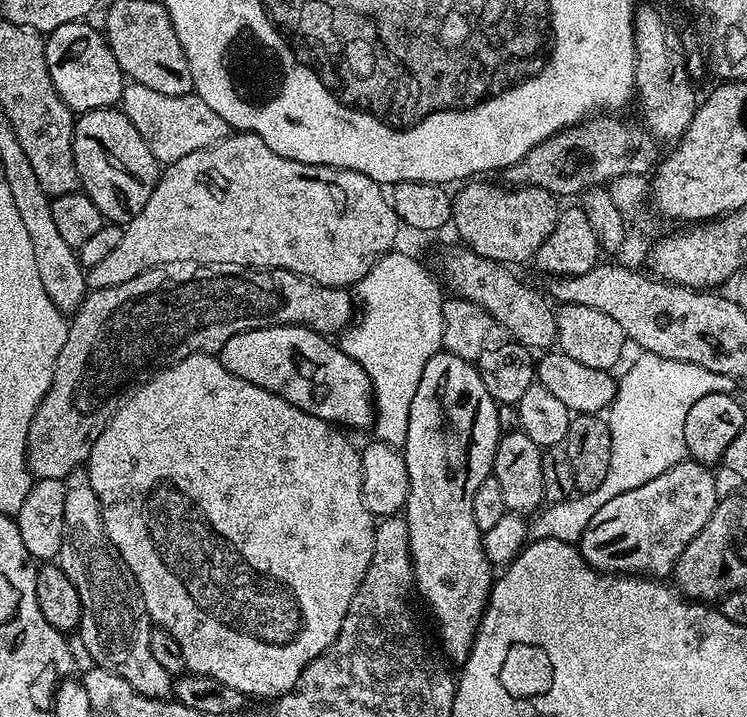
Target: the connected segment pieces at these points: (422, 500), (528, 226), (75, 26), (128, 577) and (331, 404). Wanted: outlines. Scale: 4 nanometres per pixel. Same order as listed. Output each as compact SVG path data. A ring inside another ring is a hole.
M443 350L433 354L430 362L426 362L426 370L422 370L422 378L418 378L414 402L410 402L410 426L402 449L408 475L408 497L402 515L410 530L414 588L419 595L420 592L424 595L425 602L436 615L440 640L444 643L443 655L449 661L462 662L467 658L484 616L484 607L488 605L488 595L492 592L494 568L484 553L484 538L478 522L474 522L474 490L492 475L494 454L501 435L498 405L490 390L482 386L475 363Z
M472 178L452 197L451 227L463 243L482 258L497 260L499 264L517 266L535 261L538 250L560 217L561 205L557 197L541 188L518 188L491 184L488 178Z
M82 20L66 22L66 26L58 26L58 30L47 33L44 41L50 78L62 102L76 114L119 105L126 83L118 58L114 58L114 50L108 45L108 37L99 27L90 25Z
M77 470L68 475L66 486L66 514L58 563L66 578L74 582L78 598L82 598L82 618L78 637L84 643L93 665L105 668L118 678L126 678L134 690L155 700L167 700L174 692L174 677L159 664L150 651L152 619L142 602L142 590L122 554L110 542L104 529L100 503L90 486L87 471Z
M278 324L275 328L259 328L234 334L234 338L230 338L226 346L222 346L218 359L222 366L226 366L226 370L230 370L230 374L246 382L254 382L254 386L262 386L286 398L286 402L298 406L306 414L314 414L314 418L322 418L329 424L343 426L345 429L371 429L376 418L376 409L370 378L366 370L362 370L362 366L354 362L354 358L350 358L342 351L339 343L332 341L331 344L328 340L331 339L325 333L315 332L314 329L305 328L302 324Z

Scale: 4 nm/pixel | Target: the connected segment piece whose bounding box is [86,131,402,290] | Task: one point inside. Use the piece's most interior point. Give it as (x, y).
(238, 203)

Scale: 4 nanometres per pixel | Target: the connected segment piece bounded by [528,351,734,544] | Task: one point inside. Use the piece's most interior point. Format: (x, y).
(646, 420)

